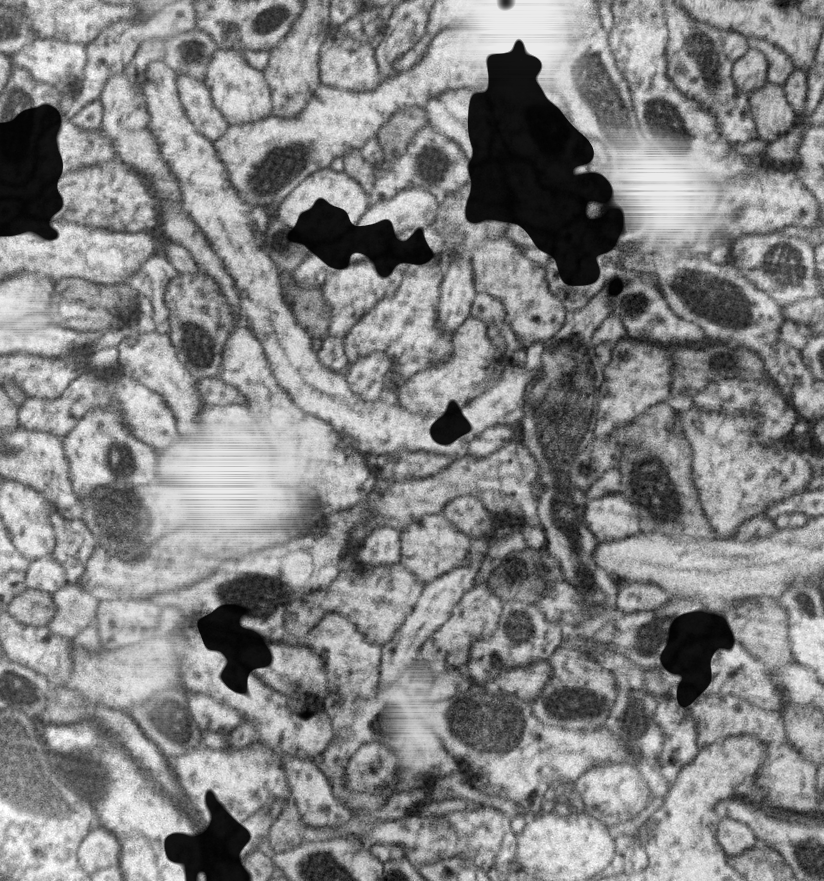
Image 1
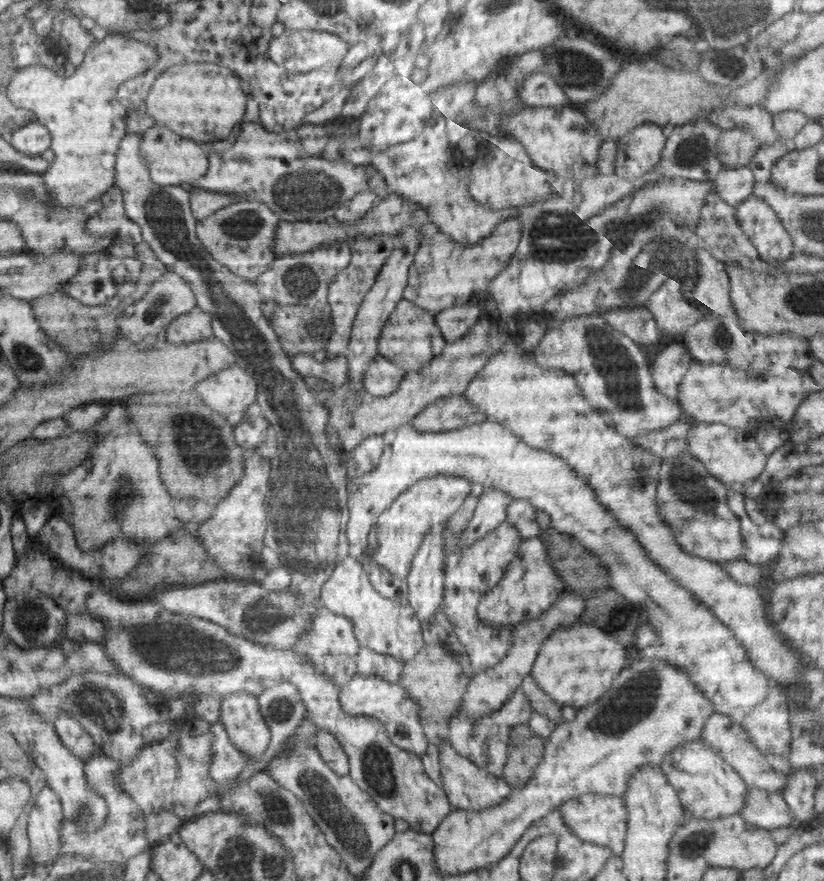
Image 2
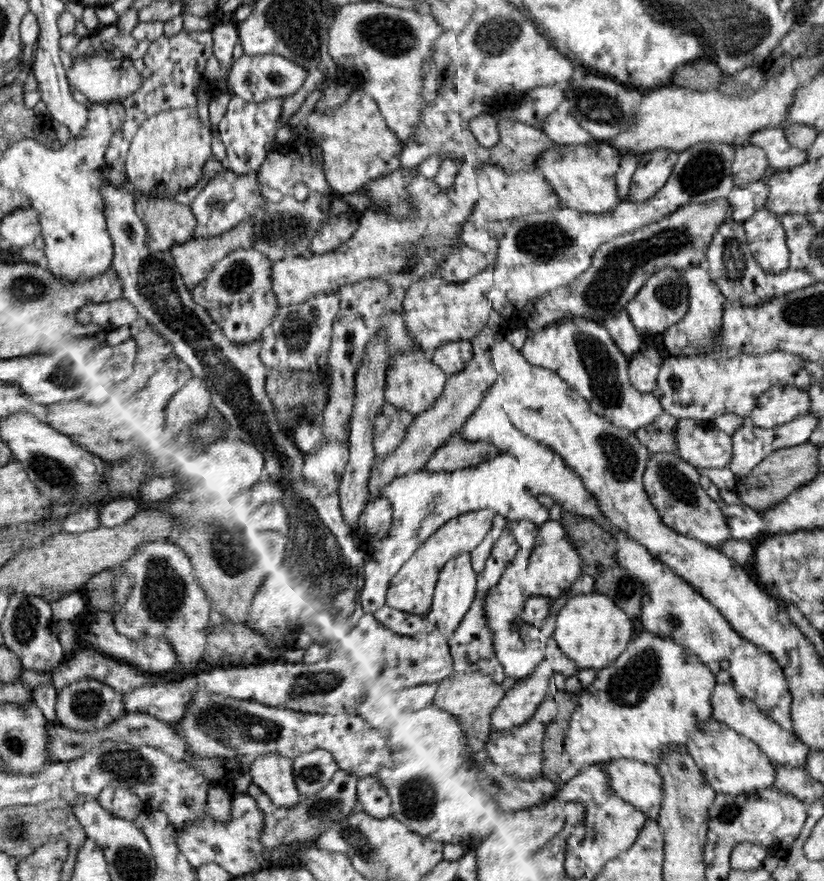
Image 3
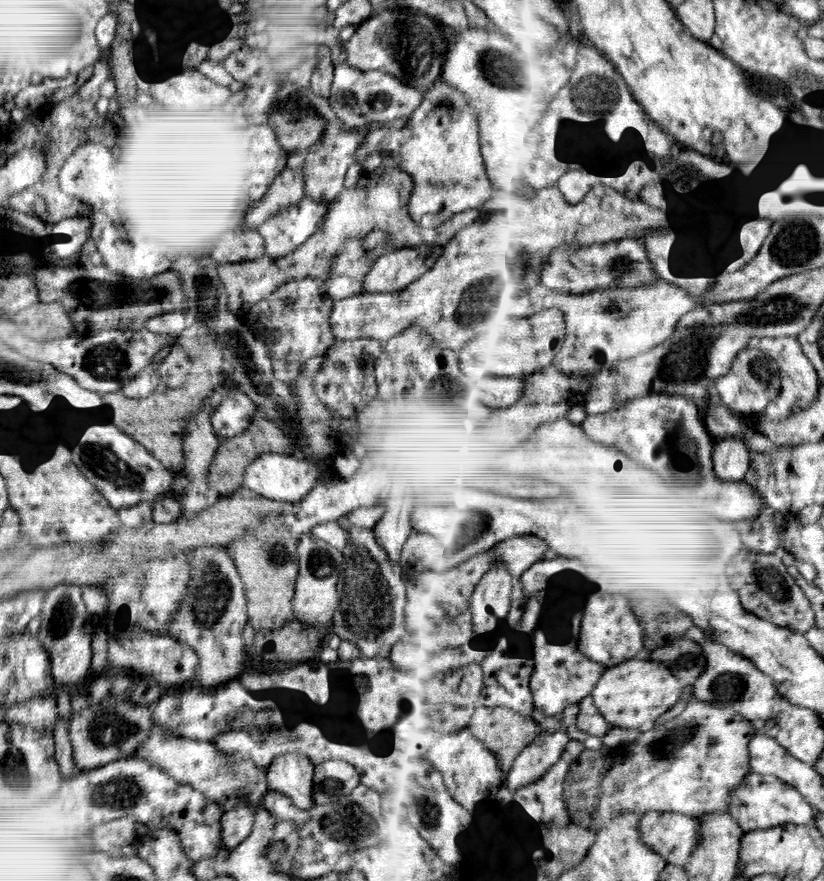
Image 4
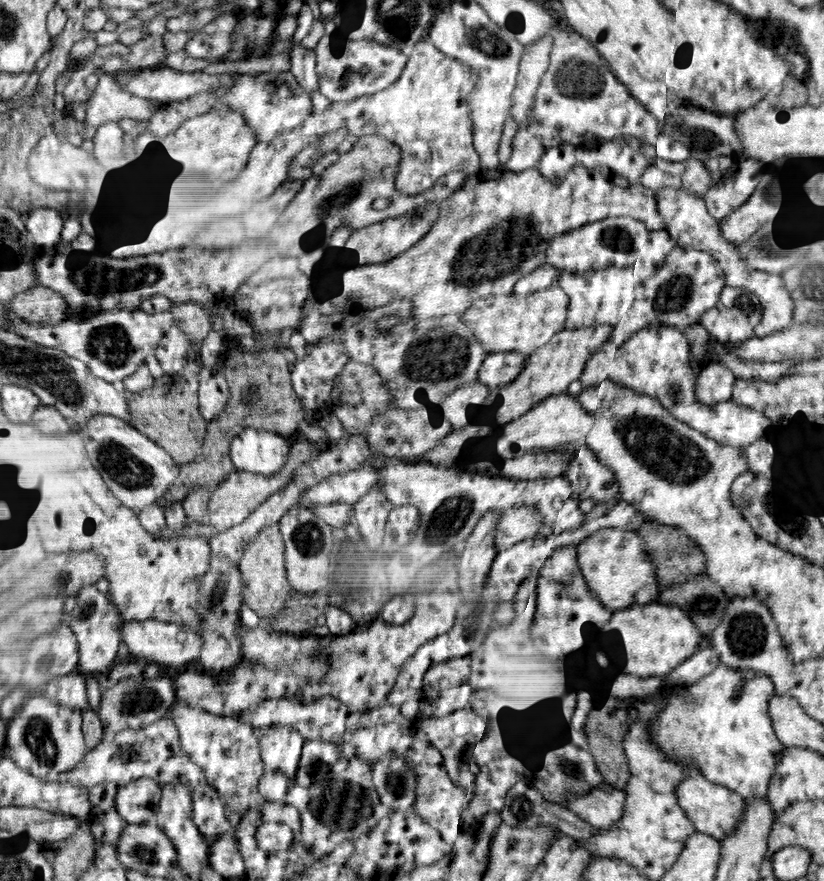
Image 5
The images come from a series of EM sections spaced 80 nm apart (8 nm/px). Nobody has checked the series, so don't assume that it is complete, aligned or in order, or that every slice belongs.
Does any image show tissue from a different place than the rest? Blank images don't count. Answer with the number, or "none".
none

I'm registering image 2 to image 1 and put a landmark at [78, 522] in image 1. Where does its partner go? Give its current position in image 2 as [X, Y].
[715, 246]

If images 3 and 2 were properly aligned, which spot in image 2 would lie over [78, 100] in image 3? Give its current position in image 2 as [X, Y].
[94, 32]

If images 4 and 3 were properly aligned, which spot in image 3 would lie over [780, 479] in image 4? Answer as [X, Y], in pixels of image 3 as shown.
[683, 393]

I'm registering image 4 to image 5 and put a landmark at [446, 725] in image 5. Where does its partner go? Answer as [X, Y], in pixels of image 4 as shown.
[448, 740]

